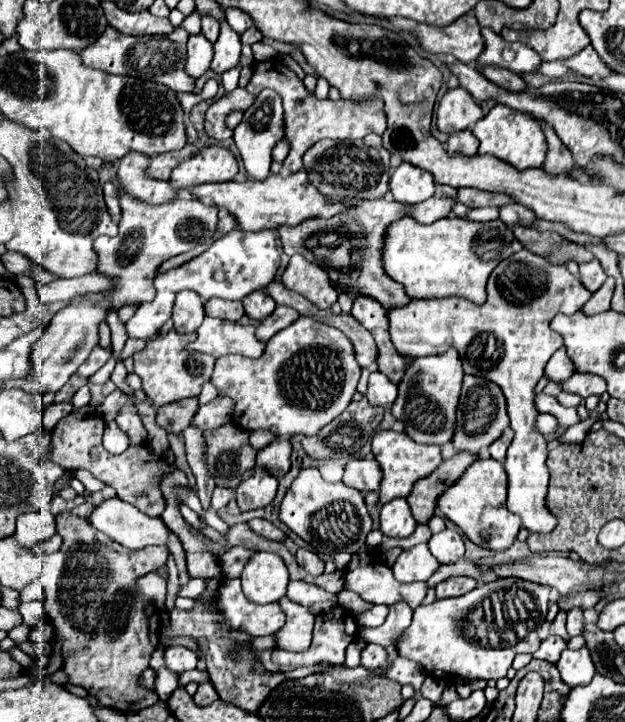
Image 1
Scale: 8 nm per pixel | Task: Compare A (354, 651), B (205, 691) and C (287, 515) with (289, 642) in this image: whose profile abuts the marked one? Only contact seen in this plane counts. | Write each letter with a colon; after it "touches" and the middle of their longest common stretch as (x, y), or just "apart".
A: apart
B: apart
C: apart

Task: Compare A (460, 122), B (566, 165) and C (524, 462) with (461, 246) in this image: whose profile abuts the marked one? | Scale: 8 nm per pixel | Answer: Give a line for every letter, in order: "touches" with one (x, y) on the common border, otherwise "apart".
A: apart
B: apart
C: touches (466, 298)

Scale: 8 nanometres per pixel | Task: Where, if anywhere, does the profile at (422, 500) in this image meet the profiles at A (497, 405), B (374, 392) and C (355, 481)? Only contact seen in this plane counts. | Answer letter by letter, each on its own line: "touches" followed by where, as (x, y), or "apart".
A: touches (469, 451)
B: apart
C: apart

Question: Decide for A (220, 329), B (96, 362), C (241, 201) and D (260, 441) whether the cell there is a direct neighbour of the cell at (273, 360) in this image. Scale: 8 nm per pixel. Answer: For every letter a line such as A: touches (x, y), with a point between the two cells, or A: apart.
A: touches (245, 355)
B: apart
C: apart
D: touches (265, 430)

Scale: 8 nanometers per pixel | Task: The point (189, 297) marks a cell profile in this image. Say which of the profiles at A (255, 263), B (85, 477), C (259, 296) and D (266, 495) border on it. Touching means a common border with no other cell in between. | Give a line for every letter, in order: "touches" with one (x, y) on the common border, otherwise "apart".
A: touches (178, 292)
B: apart
C: apart
D: apart

